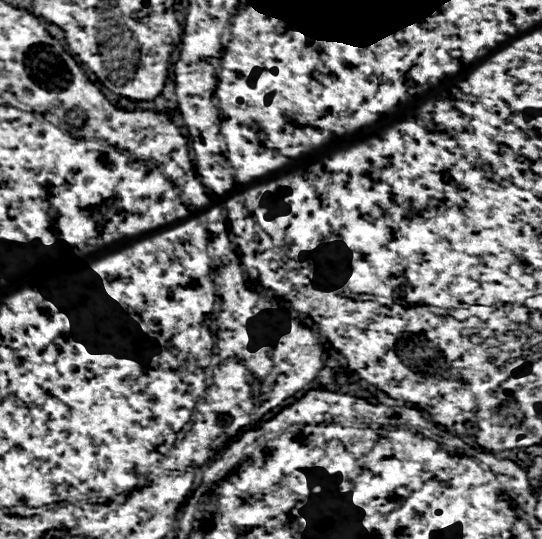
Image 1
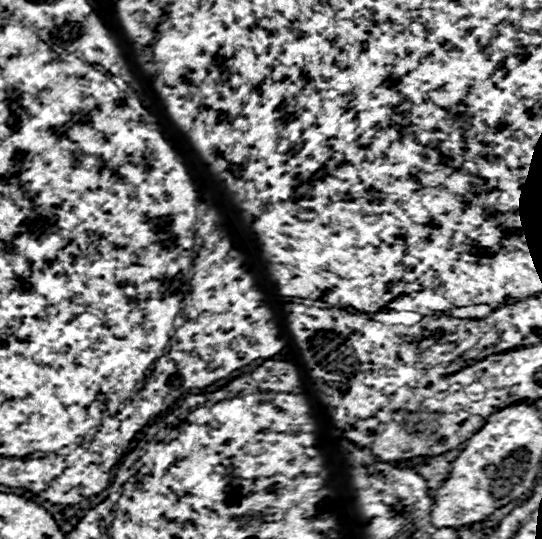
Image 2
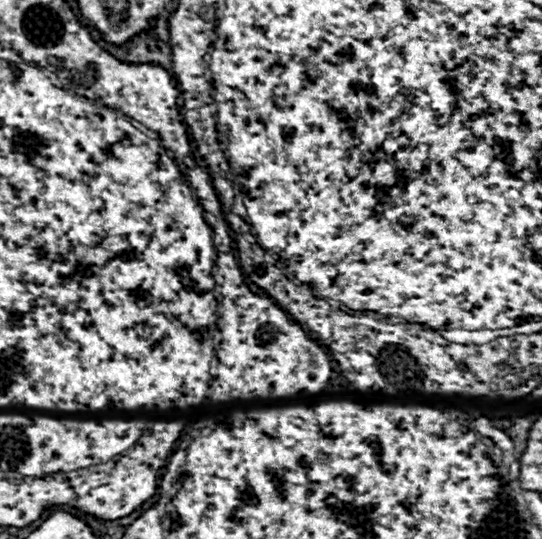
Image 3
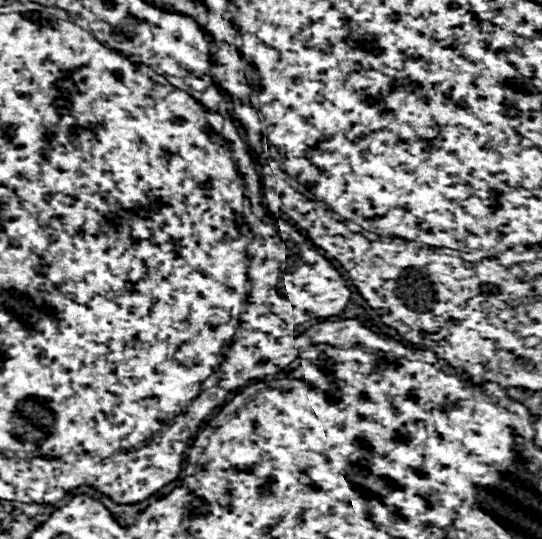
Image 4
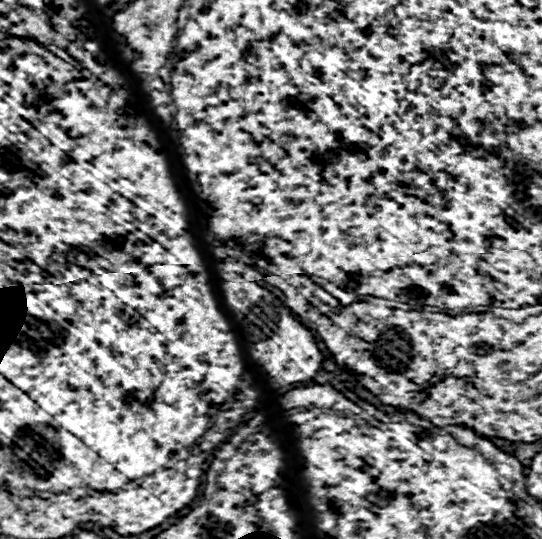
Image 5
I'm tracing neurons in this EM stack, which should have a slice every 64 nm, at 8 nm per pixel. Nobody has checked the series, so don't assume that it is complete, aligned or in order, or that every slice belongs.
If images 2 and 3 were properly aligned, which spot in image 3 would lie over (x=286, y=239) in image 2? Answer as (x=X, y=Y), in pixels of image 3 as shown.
(x=369, y=254)

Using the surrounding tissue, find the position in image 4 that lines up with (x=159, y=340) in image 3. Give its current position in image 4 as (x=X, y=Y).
(x=188, y=286)

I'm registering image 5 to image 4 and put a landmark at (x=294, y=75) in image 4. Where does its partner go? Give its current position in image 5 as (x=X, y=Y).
(x=231, y=143)

